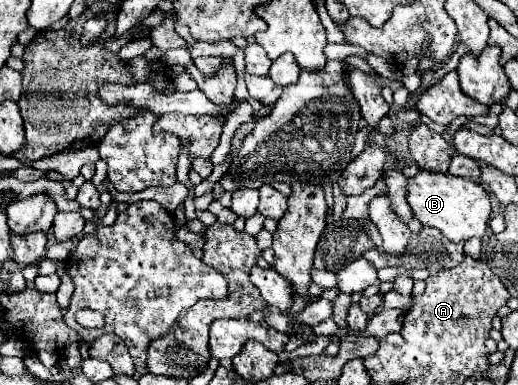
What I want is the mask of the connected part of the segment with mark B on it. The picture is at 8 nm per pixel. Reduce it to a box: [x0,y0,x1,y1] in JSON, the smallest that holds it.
[408,171,490,243]

